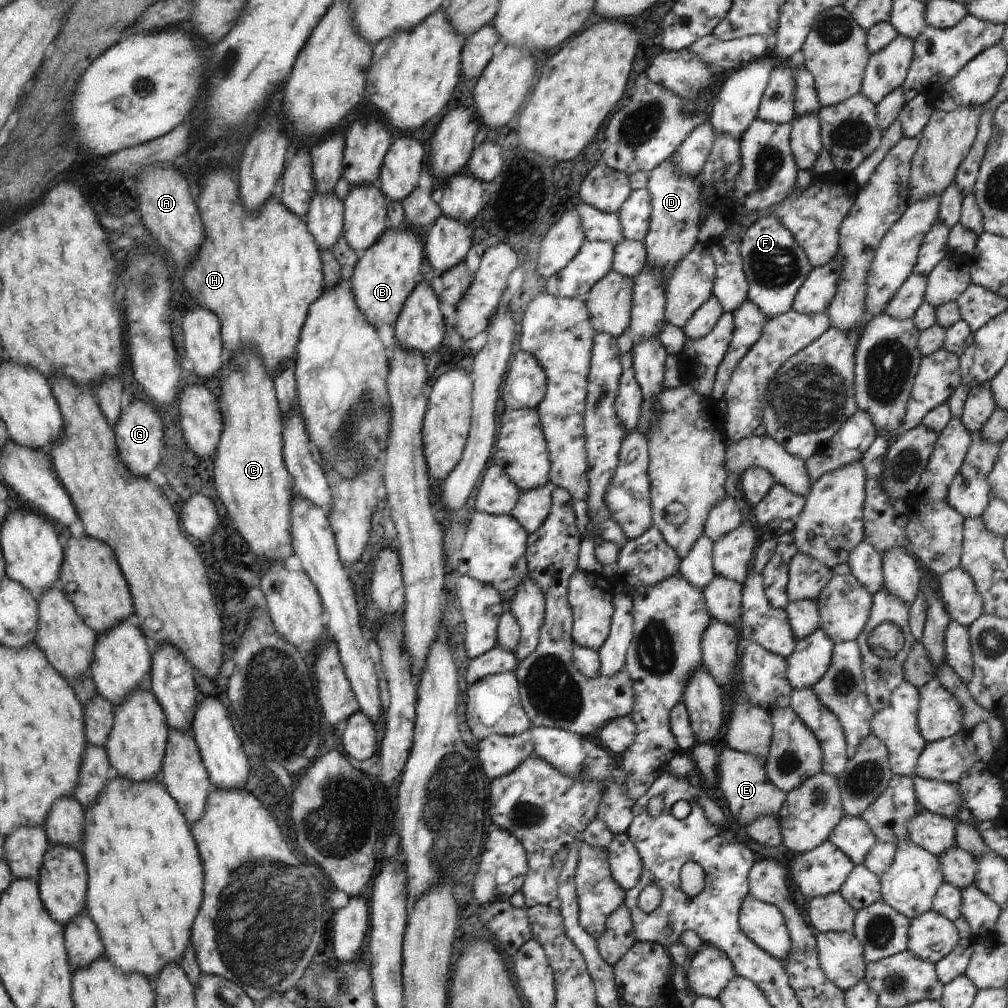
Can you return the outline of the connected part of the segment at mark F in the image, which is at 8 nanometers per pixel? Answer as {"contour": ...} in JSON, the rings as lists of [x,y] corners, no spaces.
{"contour":[[[771,215],[761,217],[743,235],[740,253],[749,287],[747,299],[767,319],[789,312],[792,309],[794,298],[811,272],[812,266],[784,224],[781,224],[778,218]]]}

